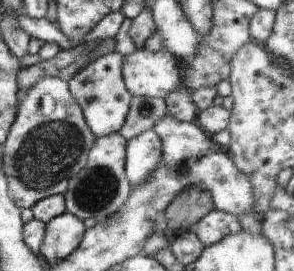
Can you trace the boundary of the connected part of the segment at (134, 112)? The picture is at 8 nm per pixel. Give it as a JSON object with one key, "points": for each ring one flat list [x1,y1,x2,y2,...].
{"points":[[135,96,130,103,130,108,125,123,118,131,125,139,153,128,158,121,167,114,164,99]]}

